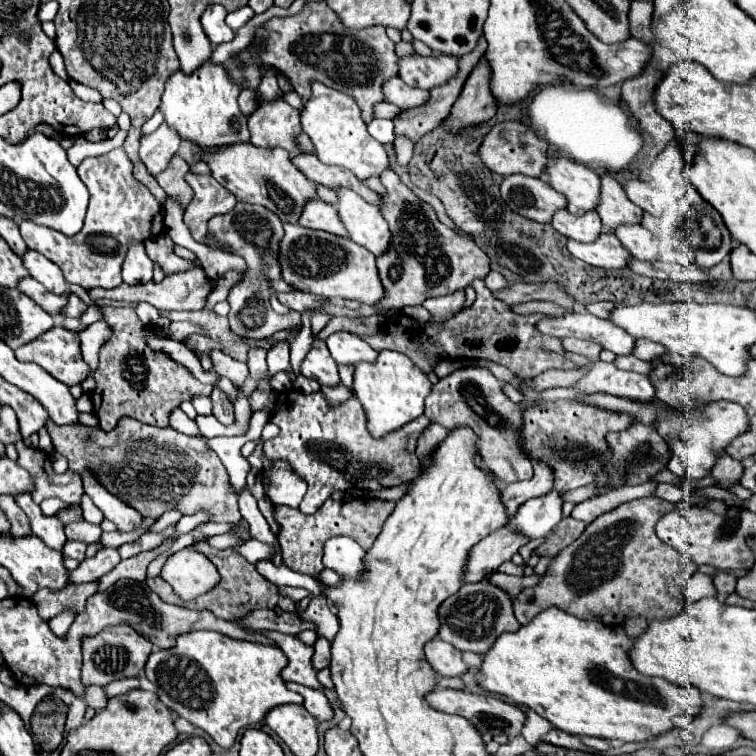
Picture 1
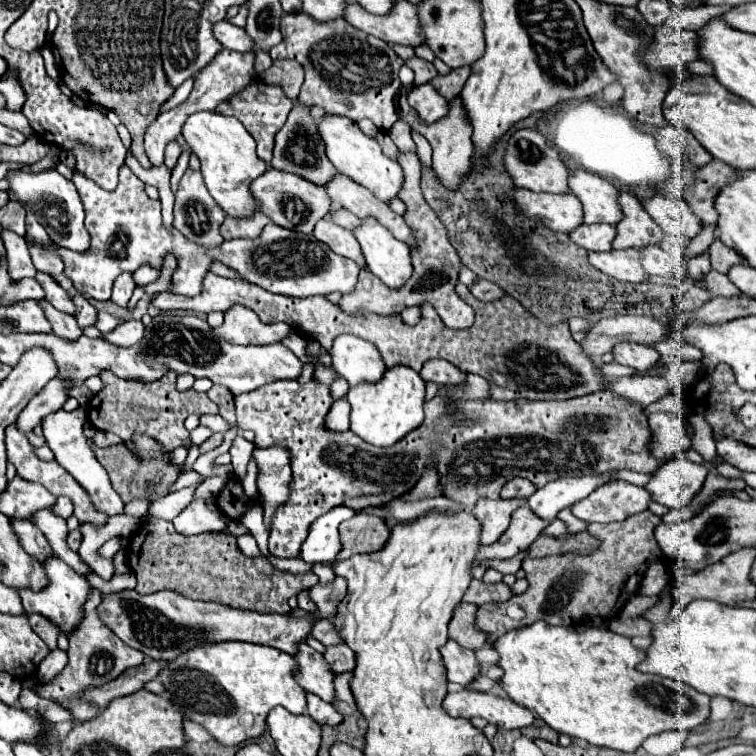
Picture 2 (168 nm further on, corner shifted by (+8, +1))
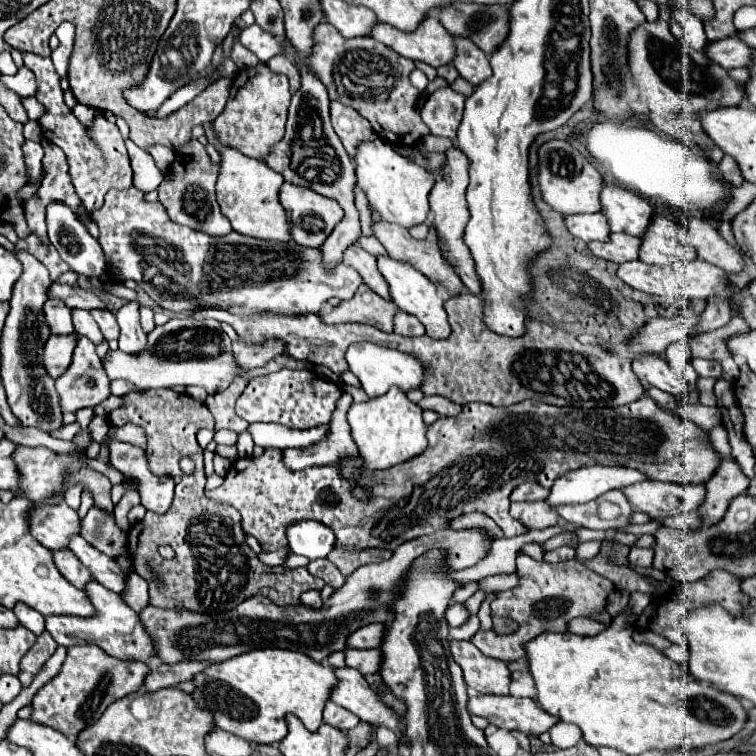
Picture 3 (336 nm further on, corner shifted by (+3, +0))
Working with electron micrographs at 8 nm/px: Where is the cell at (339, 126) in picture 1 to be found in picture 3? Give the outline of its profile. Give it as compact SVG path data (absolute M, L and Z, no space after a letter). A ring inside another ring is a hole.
M375 138L373 142L361 142L357 146L353 162L357 186L365 192L371 208L375 208L385 220L391 220L405 228L425 222L429 214L427 196L435 184L433 174L425 172L425 168L415 164L413 160L397 154L383 138Z

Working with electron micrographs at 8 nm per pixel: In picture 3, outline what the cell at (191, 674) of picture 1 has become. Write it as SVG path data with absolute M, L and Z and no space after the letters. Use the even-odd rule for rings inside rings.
M263 648L207 666L199 676L193 676L193 684L193 700L199 708L213 712L217 728L247 742L273 744L285 738L285 714L289 712L293 712L311 732L323 724L321 712L329 700L329 690L335 686L335 674L329 664L315 662L301 652Z

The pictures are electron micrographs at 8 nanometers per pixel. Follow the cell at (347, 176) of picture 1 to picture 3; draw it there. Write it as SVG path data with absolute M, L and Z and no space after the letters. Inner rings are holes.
M383 218L377 222L373 220L371 230L375 238L385 246L389 256L411 262L419 272L445 286L451 294L461 288L459 276L447 268L447 260L443 260L443 252L433 240L415 240L405 228L399 228L399 224L391 224Z

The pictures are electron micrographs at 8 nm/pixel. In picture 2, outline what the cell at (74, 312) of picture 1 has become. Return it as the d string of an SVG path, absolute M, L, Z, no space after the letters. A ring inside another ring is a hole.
M76 295L74 297L74 303L76 303L76 307L78 307L78 313L76 313L76 321L78 321L78 325L84 329L84 327L92 327L92 325L96 325L96 319L98 319L98 311L96 311L96 307L94 305L90 305L88 303L88 299L84 297L84 295Z

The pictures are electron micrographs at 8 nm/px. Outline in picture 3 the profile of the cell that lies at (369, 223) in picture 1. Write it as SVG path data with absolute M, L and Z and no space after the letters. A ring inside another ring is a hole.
M377 256L377 268L383 274L383 278L389 284L389 292L393 302L399 306L399 310L417 316L427 334L431 338L447 338L451 334L451 326L447 322L447 314L443 310L443 300L437 296L437 284L431 284L431 280L427 280L427 276L423 276L421 272L415 272L415 268L411 268L411 264L403 264L399 260L391 260L391 256Z

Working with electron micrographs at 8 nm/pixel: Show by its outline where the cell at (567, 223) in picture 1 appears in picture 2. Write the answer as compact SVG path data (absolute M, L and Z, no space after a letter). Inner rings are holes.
M582 225L578 231L572 231L570 241L588 249L588 251L612 251L612 241L616 237L616 229L610 225Z

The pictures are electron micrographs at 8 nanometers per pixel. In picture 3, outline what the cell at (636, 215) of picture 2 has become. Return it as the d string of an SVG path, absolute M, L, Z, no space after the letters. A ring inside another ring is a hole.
M655 214L647 232L641 236L639 260L647 264L671 264L695 260L695 248L677 238L677 226L665 216Z

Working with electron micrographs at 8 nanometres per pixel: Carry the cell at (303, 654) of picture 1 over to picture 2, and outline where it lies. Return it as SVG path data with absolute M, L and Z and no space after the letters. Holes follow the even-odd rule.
M302 643L298 655L294 657L300 669L296 671L298 683L308 691L324 699L326 703L334 703L336 699L336 689L334 689L334 679L336 673L330 669L322 653L314 651L310 645Z

